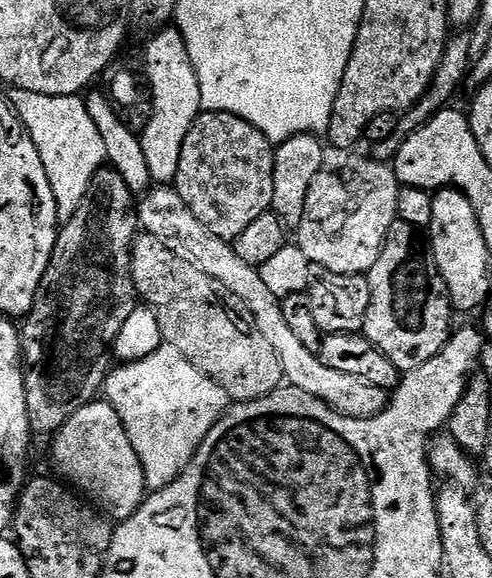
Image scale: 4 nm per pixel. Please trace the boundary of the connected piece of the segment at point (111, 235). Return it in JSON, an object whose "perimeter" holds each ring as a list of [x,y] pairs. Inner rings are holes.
{"perimeter":[[[104,165],[94,173],[93,180],[90,181],[89,189],[86,190],[86,195],[82,198],[82,203],[78,206],[77,212],[59,228],[54,253],[50,257],[50,265],[42,277],[42,285],[36,294],[32,312],[23,320],[22,326],[19,328],[20,350],[24,365],[24,388],[26,389],[26,413],[30,417],[32,441],[37,448],[47,448],[58,432],[66,425],[66,421],[70,421],[70,417],[74,417],[74,413],[78,413],[78,409],[82,409],[86,404],[93,402],[101,394],[104,381],[108,378],[108,372],[114,363],[114,348],[118,333],[122,333],[122,325],[126,325],[126,321],[130,321],[130,313],[134,313],[134,309],[138,305],[136,286],[132,280],[132,243],[137,234],[137,196],[133,195],[131,189],[126,185],[126,181],[122,181],[122,177],[112,166]]]}

